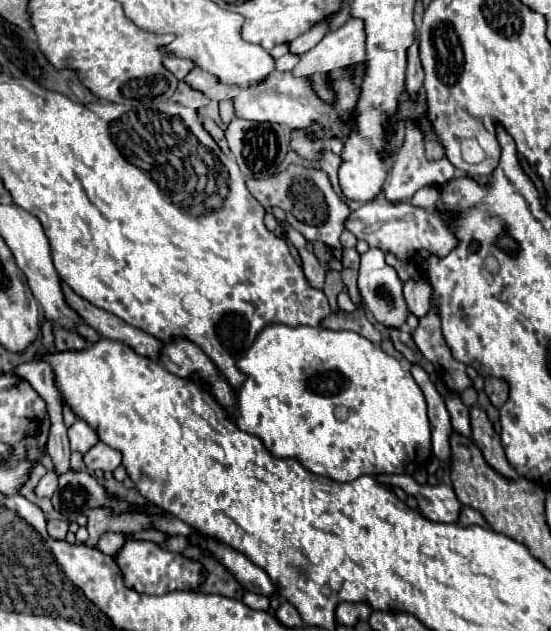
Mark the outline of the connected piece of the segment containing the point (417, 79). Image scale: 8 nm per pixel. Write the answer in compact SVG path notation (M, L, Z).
M418 39L408 47L408 67L406 67L406 89L412 97L418 97L422 91L424 71L418 57Z

